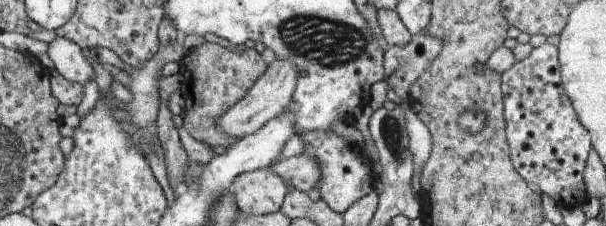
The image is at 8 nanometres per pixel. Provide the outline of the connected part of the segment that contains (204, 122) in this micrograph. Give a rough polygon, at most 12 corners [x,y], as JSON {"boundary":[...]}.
{"boundary":[[204,42],[180,68],[183,127],[232,147],[219,124],[264,75],[252,44]]}

